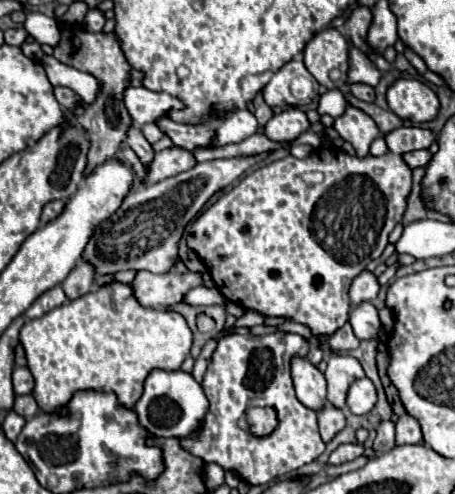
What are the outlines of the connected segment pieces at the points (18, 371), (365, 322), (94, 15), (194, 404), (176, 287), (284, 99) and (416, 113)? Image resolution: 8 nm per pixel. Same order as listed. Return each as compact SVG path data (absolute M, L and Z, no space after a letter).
M16 367L12 373L12 383L16 395L28 395L34 389L34 377L28 367Z
M362 301L360 305L352 305L348 321L350 321L350 325L354 329L354 335L358 339L374 339L378 329L380 329L378 311L368 301Z
M92 7L92 9L88 11L88 15L86 15L84 29L86 29L86 31L94 31L94 33L96 33L96 31L102 31L104 23L106 23L106 17L104 17L104 13L102 13L100 9Z
M154 369L146 381L144 381L144 391L138 403L134 405L140 425L146 427L150 433L156 437L186 437L190 435L196 427L198 421L206 415L208 411L208 399L200 387L200 383L186 371L164 371L164 369Z
M138 271L136 279L132 281L138 301L144 307L154 307L154 309L180 303L184 295L198 285L202 285L198 273L174 273L174 271L162 275Z
M290 61L290 63L286 63L282 69L278 69L276 73L274 73L274 77L270 79L270 83L264 87L264 101L270 105L270 107L282 107L282 109L286 109L286 107L292 107L292 105L300 105L300 101L296 101L294 97L292 97L292 93L290 93L290 81L296 77L296 73L298 75L304 75L304 77L308 77L312 83L316 83L316 79L308 73L308 69L304 67L304 63L302 61Z
M396 79L388 87L388 105L400 119L424 123L436 117L438 97L418 79Z

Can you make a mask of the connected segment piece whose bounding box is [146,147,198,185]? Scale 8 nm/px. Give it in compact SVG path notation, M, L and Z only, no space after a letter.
M170 147L170 149L158 151L150 165L150 173L146 175L146 183L152 185L166 177L174 177L176 173L192 169L196 163L198 161L196 161L194 153L188 149L182 149L182 147Z

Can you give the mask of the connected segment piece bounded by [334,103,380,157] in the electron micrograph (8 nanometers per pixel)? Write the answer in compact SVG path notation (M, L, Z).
M346 105L344 115L334 119L334 129L338 131L338 135L352 143L358 157L366 157L368 155L368 147L370 143L380 137L380 131L376 127L376 123L372 121L372 117L368 117L362 109L354 107L354 105Z

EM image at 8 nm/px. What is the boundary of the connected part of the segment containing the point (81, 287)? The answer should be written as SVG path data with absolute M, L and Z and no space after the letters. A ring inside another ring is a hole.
M80 261L72 271L70 275L62 281L62 289L66 293L68 299L76 299L84 293L88 293L94 285L94 277L96 275L96 269L92 269L92 265L88 265L88 261Z

